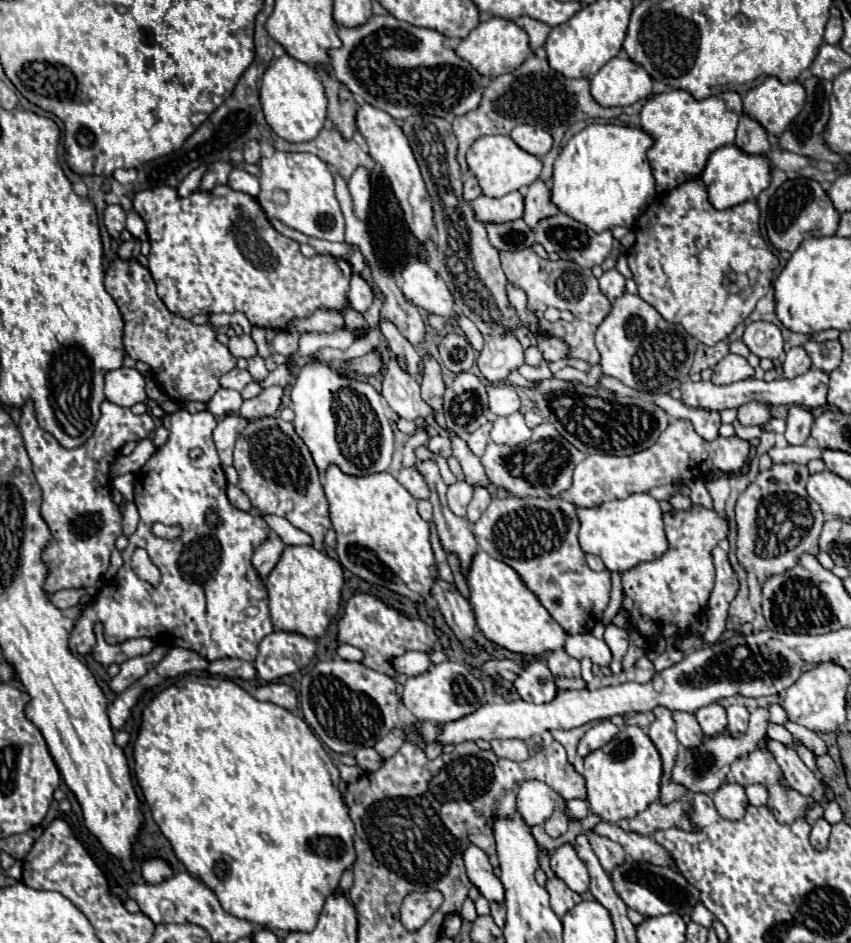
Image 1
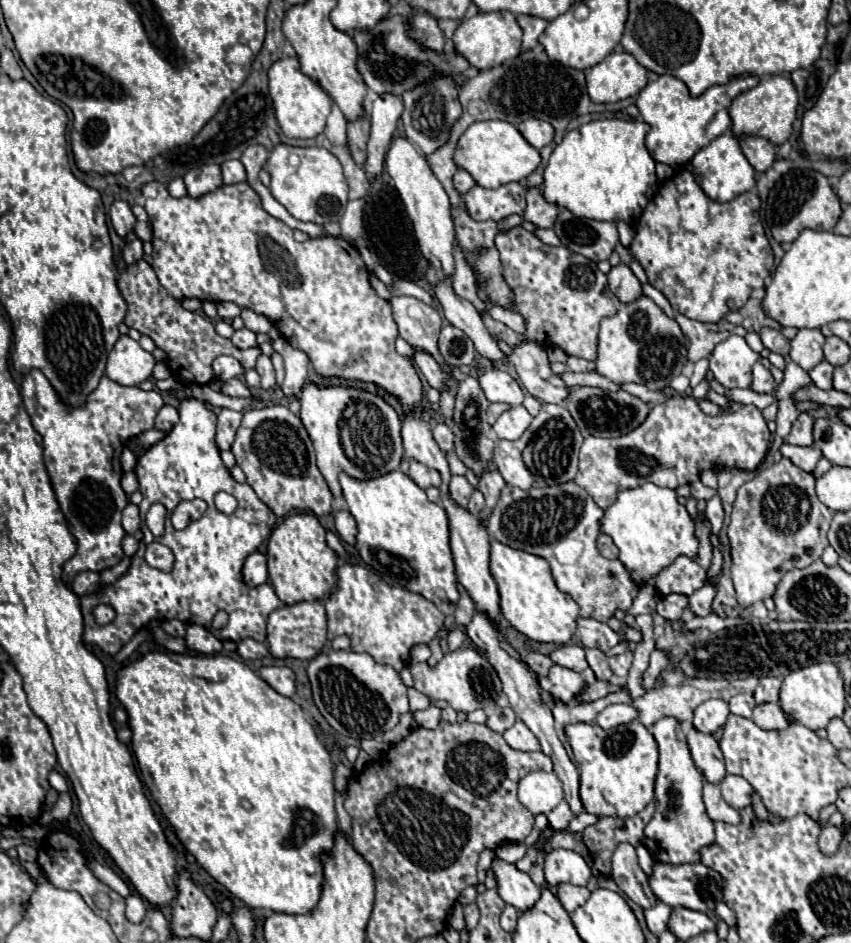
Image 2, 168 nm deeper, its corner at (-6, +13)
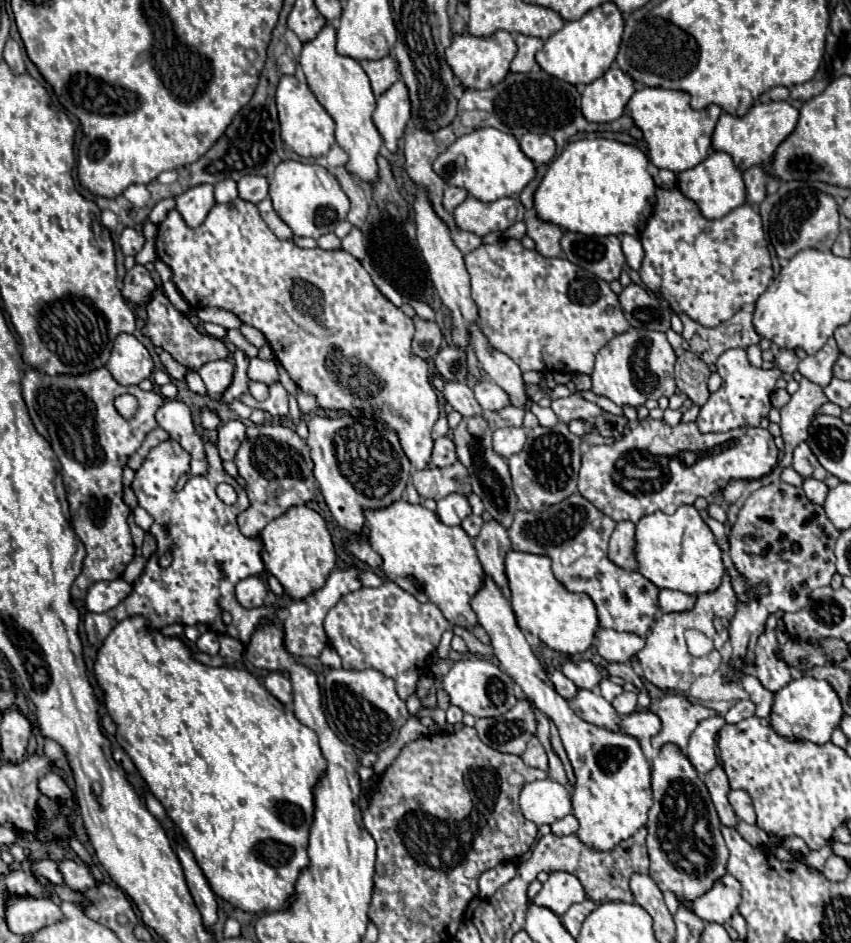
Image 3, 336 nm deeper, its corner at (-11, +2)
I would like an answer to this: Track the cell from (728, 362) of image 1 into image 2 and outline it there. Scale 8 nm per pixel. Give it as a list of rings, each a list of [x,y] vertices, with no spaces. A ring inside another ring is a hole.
[[[732,334],[714,348],[710,356],[710,370],[726,388],[748,388],[752,366],[758,360],[760,354],[756,354],[742,336]]]

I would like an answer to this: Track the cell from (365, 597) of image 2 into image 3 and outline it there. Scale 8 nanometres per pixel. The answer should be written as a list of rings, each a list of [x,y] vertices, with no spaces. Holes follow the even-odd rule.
[[[387,581],[377,589],[363,587],[339,599],[325,617],[325,633],[329,645],[343,659],[345,669],[377,669],[395,681],[397,695],[405,701],[415,693],[419,671],[427,667],[427,659],[435,653],[441,635],[451,629],[437,605],[419,603],[397,583]]]

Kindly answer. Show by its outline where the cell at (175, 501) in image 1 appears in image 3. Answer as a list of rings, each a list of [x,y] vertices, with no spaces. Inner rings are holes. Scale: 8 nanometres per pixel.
[[[167,439],[167,441],[159,443],[157,447],[153,447],[149,451],[149,455],[145,457],[143,465],[135,471],[135,479],[133,479],[131,487],[133,487],[133,491],[139,499],[139,505],[155,519],[155,523],[151,525],[151,535],[157,539],[157,543],[163,541],[163,545],[167,545],[167,549],[169,549],[169,543],[171,543],[173,561],[171,561],[169,567],[159,567],[159,563],[157,563],[159,557],[151,555],[151,559],[147,561],[145,573],[133,583],[133,593],[127,599],[123,599],[117,607],[109,609],[105,613],[87,613],[85,615],[85,631],[87,631],[87,637],[89,637],[93,647],[99,647],[103,643],[103,639],[109,635],[109,631],[113,629],[115,623],[119,623],[119,621],[123,621],[125,617],[131,617],[131,615],[145,615],[149,627],[155,627],[155,629],[163,629],[163,627],[173,625],[173,623],[181,623],[181,625],[205,623],[213,631],[227,633],[227,635],[231,635],[231,637],[235,637],[243,643],[249,641],[249,637],[253,635],[255,627],[259,625],[259,621],[263,617],[275,619],[275,611],[271,607],[243,609],[235,599],[235,585],[241,579],[251,577],[251,575],[261,575],[265,571],[265,565],[263,565],[261,555],[259,555],[261,553],[261,541],[257,537],[249,539],[249,537],[241,535],[241,531],[235,523],[235,517],[239,515],[239,511],[245,511],[249,507],[249,499],[245,495],[245,489],[229,473],[225,473],[225,469],[221,467],[221,459],[219,459],[219,453],[217,453],[215,445],[205,443],[205,451],[207,451],[207,461],[209,461],[209,473],[205,477],[191,477],[181,491],[175,491],[175,485],[177,485],[177,479],[183,473],[189,473],[191,457],[173,439]],[[219,483],[229,483],[229,485],[235,487],[235,491],[237,491],[237,503],[235,505],[225,505],[217,497],[215,487]],[[219,565],[225,565],[225,575],[219,569]],[[223,611],[227,611],[231,615],[231,623],[223,621]]]

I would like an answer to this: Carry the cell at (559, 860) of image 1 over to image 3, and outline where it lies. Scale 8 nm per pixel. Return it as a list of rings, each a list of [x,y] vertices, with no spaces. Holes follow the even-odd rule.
[[[555,871],[543,883],[543,889],[531,899],[531,903],[551,909],[555,915],[565,915],[565,911],[573,903],[581,903],[585,899],[585,891],[575,875]]]

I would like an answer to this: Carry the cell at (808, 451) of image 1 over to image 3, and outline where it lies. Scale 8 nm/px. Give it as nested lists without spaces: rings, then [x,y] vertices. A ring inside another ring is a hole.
[[[809,477],[809,479],[803,481],[803,491],[809,497],[809,501],[813,501],[815,505],[823,505],[829,489],[827,489],[827,485],[823,481],[817,481],[817,479]]]

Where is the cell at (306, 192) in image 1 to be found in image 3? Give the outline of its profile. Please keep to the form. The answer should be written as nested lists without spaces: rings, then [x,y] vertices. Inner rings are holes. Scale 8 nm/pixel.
[[[279,163],[269,181],[269,197],[273,201],[275,213],[291,227],[297,237],[319,239],[321,235],[331,233],[335,223],[345,221],[349,213],[349,199],[339,187],[337,179],[325,167],[311,163]]]

